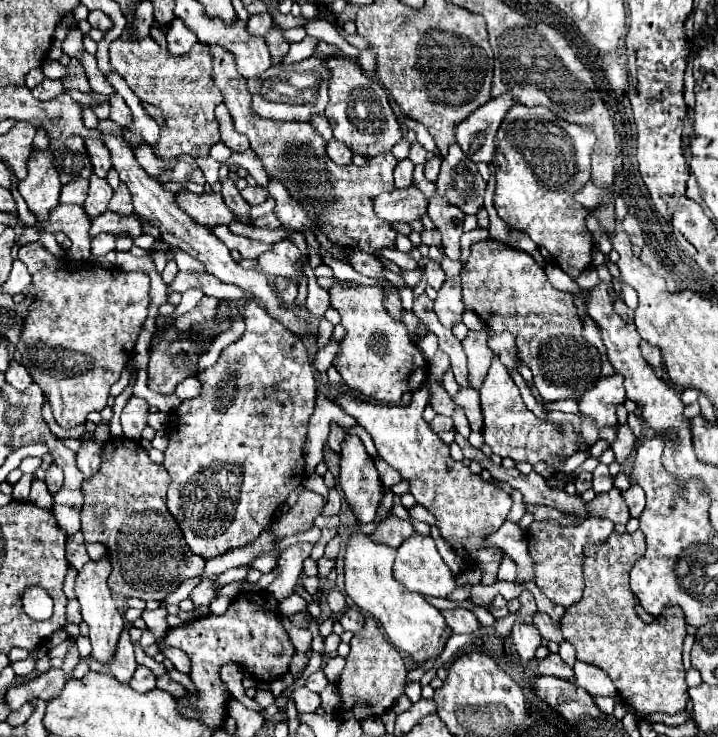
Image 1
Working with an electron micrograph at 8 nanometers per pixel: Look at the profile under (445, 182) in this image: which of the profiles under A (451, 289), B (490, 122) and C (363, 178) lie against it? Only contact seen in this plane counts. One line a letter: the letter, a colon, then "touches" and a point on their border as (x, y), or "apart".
A: apart
B: touches (465, 154)
C: apart

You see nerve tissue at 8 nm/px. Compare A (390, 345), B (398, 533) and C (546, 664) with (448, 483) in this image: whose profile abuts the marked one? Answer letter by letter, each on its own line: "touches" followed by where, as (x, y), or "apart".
A: touches (388, 403)
B: apart
C: apart

